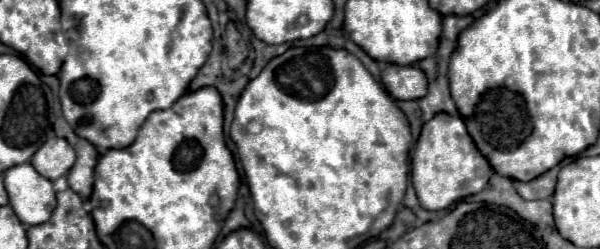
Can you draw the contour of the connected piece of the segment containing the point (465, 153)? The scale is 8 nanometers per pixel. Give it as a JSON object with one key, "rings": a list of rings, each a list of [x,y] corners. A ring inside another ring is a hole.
{"rings":[[[441,112],[423,126],[411,158],[411,180],[425,210],[445,210],[469,194],[481,192],[491,174],[493,168],[473,144],[461,116]]]}

